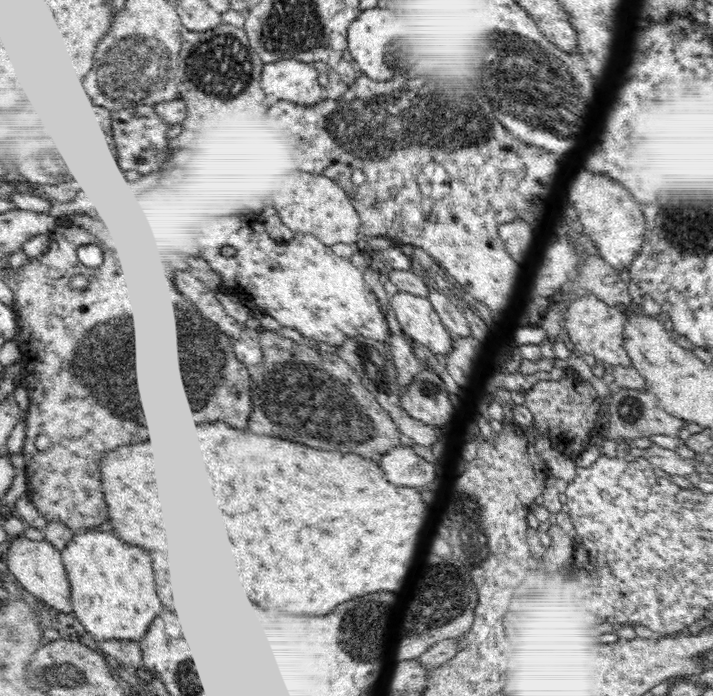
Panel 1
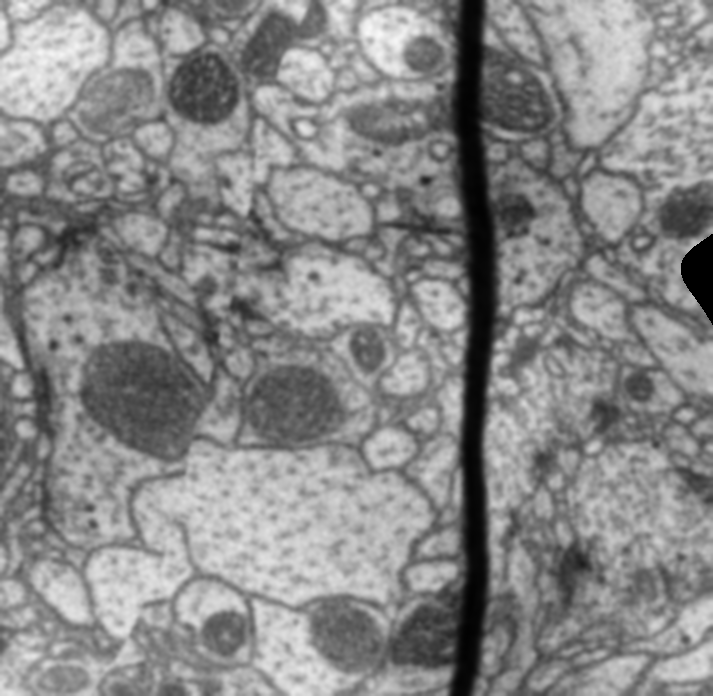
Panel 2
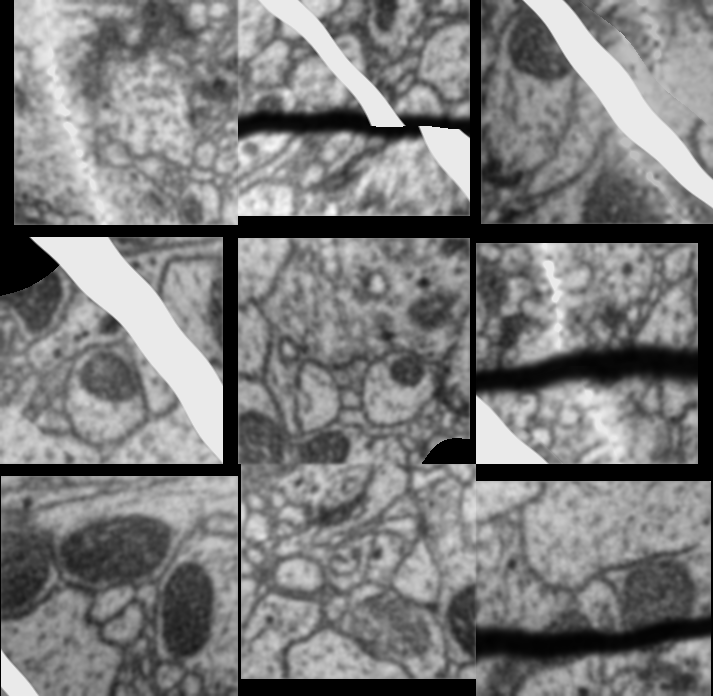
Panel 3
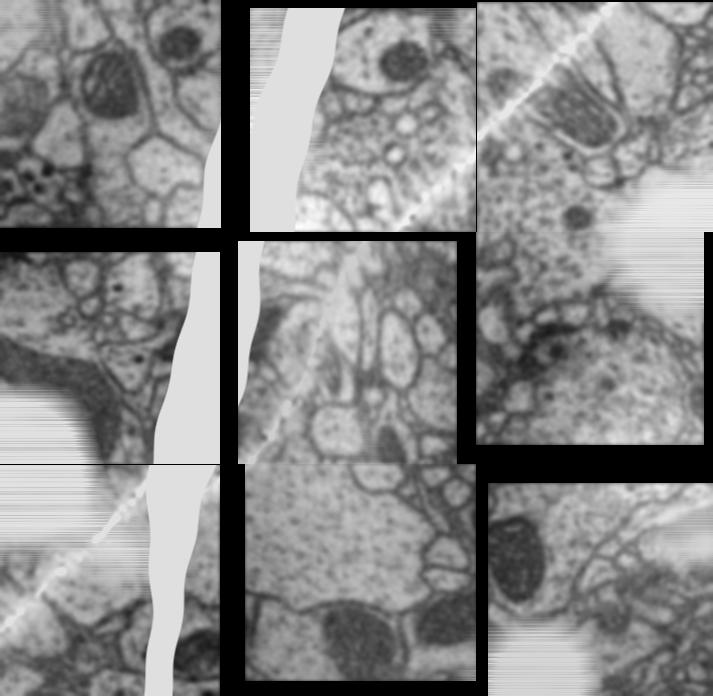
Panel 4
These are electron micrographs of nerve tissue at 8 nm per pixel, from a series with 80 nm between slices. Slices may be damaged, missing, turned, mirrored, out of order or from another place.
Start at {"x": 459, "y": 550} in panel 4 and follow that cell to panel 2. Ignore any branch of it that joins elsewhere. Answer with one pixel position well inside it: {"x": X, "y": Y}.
{"x": 448, "y": 541}

